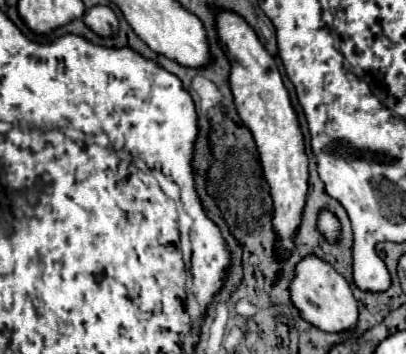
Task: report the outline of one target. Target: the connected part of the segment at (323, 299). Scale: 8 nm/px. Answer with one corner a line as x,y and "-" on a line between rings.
307,255
295,265
295,277
289,285
289,295
299,315
321,331
339,333
345,329
353,329
357,325
359,311
357,311
357,301
349,289
349,283
327,261
315,255

